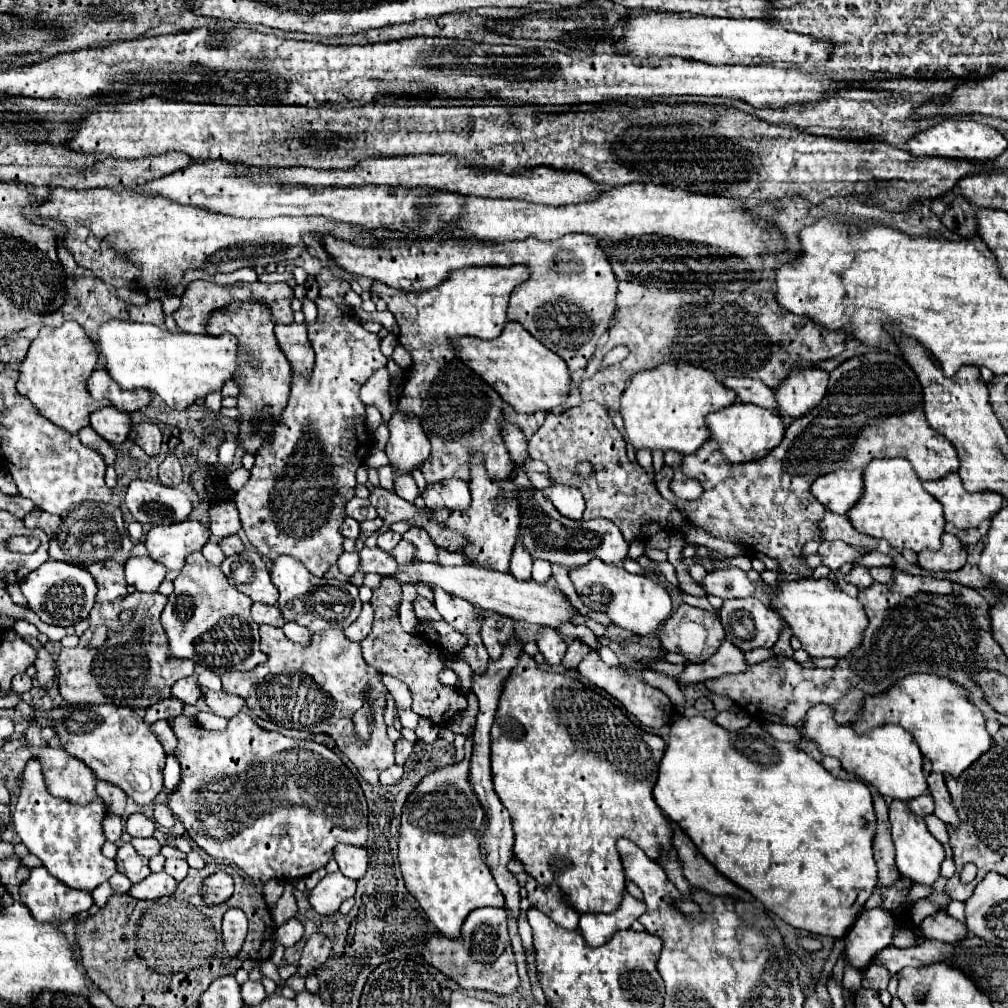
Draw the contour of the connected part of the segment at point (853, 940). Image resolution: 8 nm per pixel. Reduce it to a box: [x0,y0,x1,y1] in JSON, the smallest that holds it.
[844,908,894,970]

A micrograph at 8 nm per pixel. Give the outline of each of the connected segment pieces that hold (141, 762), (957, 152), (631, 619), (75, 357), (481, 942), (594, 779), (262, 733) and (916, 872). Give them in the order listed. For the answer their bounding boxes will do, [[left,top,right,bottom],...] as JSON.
[[48,706,166,806],[908,118,1006,162],[570,558,672,636],[18,322,110,434],[422,906,520,996],[490,654,690,912],[168,712,368,882],[890,800,944,884]]

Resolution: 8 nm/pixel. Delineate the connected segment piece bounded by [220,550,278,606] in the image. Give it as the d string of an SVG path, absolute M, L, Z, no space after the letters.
M244 550L242 554L228 556L220 568L226 574L228 582L232 582L234 588L250 596L254 602L264 602L272 606L278 602L278 590L272 584L266 562L260 554Z

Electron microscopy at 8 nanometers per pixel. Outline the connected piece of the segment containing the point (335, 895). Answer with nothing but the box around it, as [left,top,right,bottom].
[308,872,356,916]

